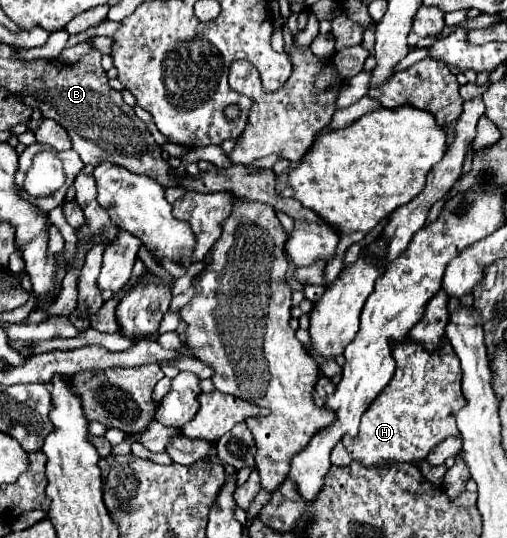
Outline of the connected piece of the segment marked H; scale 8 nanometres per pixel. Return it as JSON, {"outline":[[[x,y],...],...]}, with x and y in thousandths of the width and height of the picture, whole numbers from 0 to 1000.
{"outline":[[[811,630],[775,638],[771,649],[783,690],[771,712],[748,730],[748,742],[720,764],[704,812],[680,827],[692,853],[724,868],[748,868],[759,853],[807,861],[838,853],[862,823],[905,809],[897,770],[919,751],[909,725],[907,671],[890,638],[874,630],[874,645],[866,645],[858,660],[834,652],[834,645],[811,638]]]}

